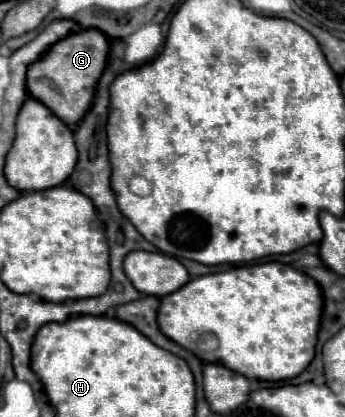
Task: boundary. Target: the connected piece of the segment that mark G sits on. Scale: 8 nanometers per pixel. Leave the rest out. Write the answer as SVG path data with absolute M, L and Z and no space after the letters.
M86 29L66 39L54 43L48 53L42 55L36 63L28 67L28 93L50 107L54 115L58 115L66 125L78 125L86 111L90 109L96 83L106 67L108 57L108 37L98 29Z

